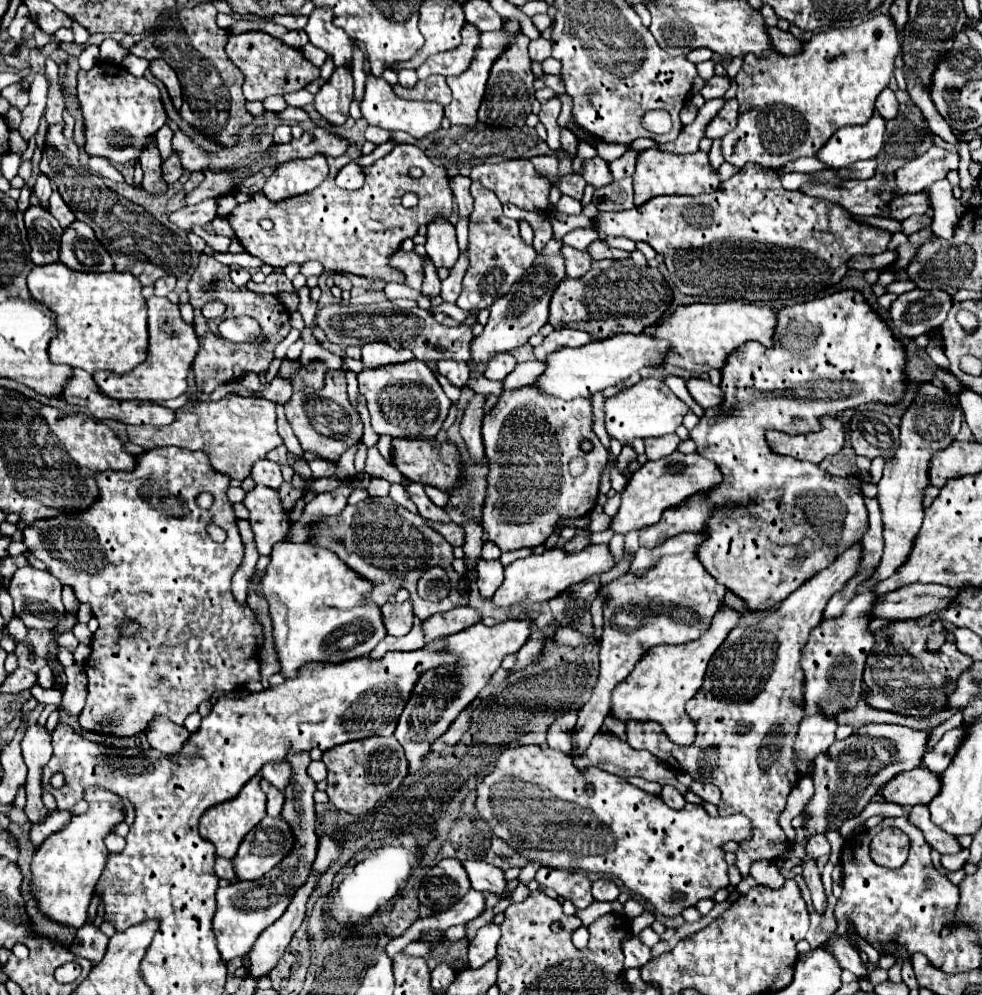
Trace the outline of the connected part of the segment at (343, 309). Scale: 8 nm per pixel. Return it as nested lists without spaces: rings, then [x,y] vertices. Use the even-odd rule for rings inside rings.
[[[389,300],[377,304],[377,310],[369,310],[369,306],[329,306],[317,314],[319,328],[329,336],[331,342],[339,344],[341,348],[347,346],[363,346],[367,342],[385,342],[389,346],[407,346],[415,358],[423,362],[437,362],[439,358],[453,358],[453,360],[471,360],[471,340],[475,338],[471,326],[455,326],[445,328],[443,324],[435,322],[431,312],[415,308],[415,310],[399,310]]]

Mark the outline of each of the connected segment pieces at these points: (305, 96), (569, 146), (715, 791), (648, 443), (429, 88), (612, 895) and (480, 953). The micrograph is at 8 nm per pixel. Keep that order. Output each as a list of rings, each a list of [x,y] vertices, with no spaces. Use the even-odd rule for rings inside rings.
[[[299,90],[295,94],[287,94],[287,104],[289,106],[297,106],[297,108],[303,108],[307,104],[311,104],[314,101],[314,95],[307,92],[307,90]]]
[[[563,128],[561,130],[561,146],[563,146],[563,150],[569,152],[569,154],[577,154],[577,144],[579,144],[577,136],[571,130]]]
[[[693,782],[693,784],[689,786],[689,790],[691,790],[693,794],[697,794],[699,798],[703,798],[705,802],[711,802],[711,804],[719,804],[719,800],[721,800],[719,788],[717,788],[717,786],[711,786],[711,784]]]
[[[667,434],[663,438],[645,438],[645,454],[649,460],[659,460],[669,454],[673,454],[679,446],[679,436],[677,434]]]
[[[431,76],[427,80],[419,80],[413,88],[403,88],[403,86],[393,86],[395,94],[405,98],[405,100],[433,100],[439,102],[441,106],[447,106],[451,102],[451,90],[445,82],[443,76]]]
[[[597,878],[593,882],[593,896],[595,896],[595,900],[609,900],[611,902],[611,900],[617,900],[619,888],[609,878]]]
[[[487,924],[479,928],[479,932],[475,934],[475,938],[469,944],[469,966],[471,968],[481,968],[485,962],[495,958],[499,934],[501,930],[497,924]]]

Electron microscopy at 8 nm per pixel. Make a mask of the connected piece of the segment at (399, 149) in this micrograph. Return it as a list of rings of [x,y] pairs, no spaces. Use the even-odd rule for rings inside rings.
[[[397,144],[385,158],[367,166],[365,186],[357,192],[349,192],[337,188],[333,180],[325,180],[319,188],[289,198],[287,202],[271,202],[263,194],[255,194],[253,200],[239,204],[231,214],[231,226],[235,230],[237,240],[245,248],[245,252],[261,258],[265,264],[275,268],[285,268],[291,262],[303,264],[307,260],[319,260],[327,272],[349,272],[363,276],[367,280],[383,280],[383,282],[399,282],[405,284],[405,276],[401,270],[395,270],[389,264],[389,258],[399,250],[405,238],[413,238],[421,224],[427,224],[435,218],[449,220],[453,214],[453,192],[449,188],[449,176],[443,168],[435,166],[423,150],[411,144]],[[405,192],[415,192],[419,196],[419,204],[415,208],[403,208],[401,196]],[[261,218],[269,218],[273,222],[271,230],[263,230],[259,226]]]

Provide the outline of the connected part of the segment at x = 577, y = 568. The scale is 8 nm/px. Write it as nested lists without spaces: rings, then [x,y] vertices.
[[[589,544],[581,552],[565,552],[563,548],[551,548],[543,554],[531,554],[527,558],[519,558],[513,564],[505,568],[505,580],[499,586],[499,590],[493,596],[493,602],[497,606],[513,606],[513,604],[523,604],[531,606],[537,602],[551,600],[559,596],[561,592],[569,590],[571,586],[589,580],[591,576],[603,574],[615,566],[615,558],[609,550],[609,544]]]

